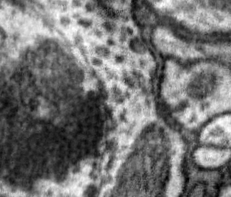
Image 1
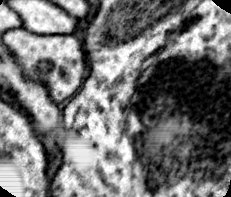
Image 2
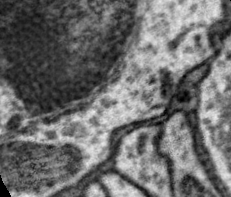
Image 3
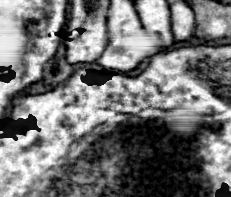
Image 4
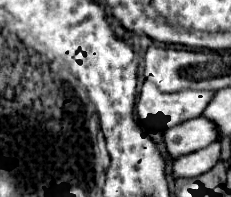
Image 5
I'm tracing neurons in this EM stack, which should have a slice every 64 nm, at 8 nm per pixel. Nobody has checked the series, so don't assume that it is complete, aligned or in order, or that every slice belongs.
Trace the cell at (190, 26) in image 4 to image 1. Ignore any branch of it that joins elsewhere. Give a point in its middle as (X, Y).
(207, 159)

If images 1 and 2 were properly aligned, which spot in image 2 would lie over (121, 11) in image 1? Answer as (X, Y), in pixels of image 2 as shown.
(68, 172)

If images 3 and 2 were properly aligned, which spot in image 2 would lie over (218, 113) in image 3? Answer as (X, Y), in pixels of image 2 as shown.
(21, 139)

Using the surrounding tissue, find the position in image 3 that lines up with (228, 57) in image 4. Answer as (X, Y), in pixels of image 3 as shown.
(35, 187)

